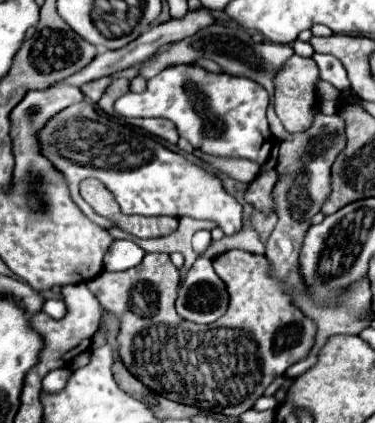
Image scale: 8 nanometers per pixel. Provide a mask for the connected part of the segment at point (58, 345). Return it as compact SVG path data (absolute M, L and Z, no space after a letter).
M77 283L65 285L61 289L63 300L67 305L67 315L59 321L51 319L47 313L37 313L31 317L31 327L35 327L35 331L43 337L43 349L39 351L39 361L37 365L27 373L25 381L23 381L23 389L21 389L21 403L39 403L39 391L41 391L41 381L43 377L59 367L67 367L67 363L73 361L75 355L79 355L81 351L87 351L91 345L91 339L97 331L97 323L99 323L99 313L101 313L101 305L99 301L91 295L91 291L85 287L85 283Z

